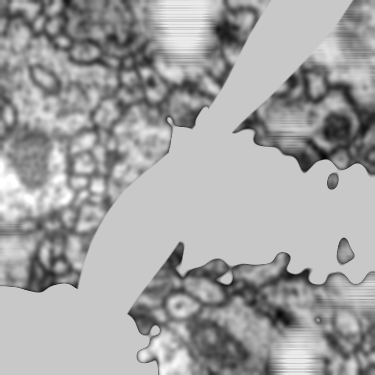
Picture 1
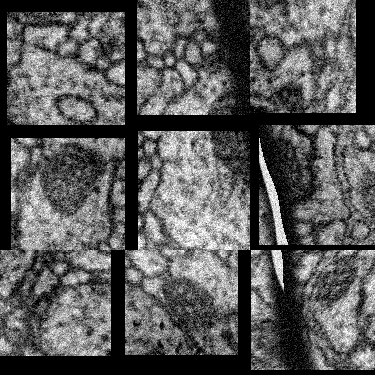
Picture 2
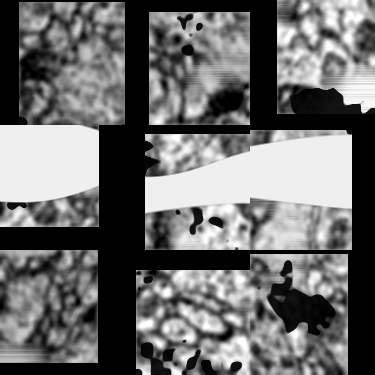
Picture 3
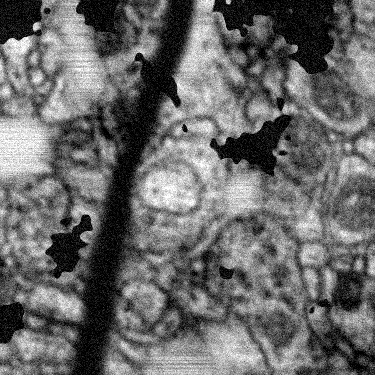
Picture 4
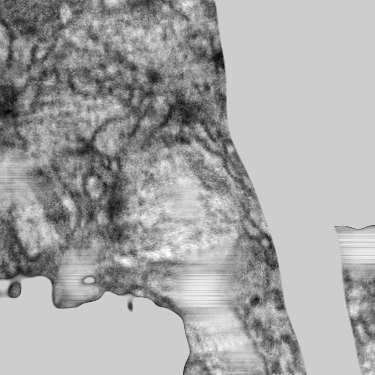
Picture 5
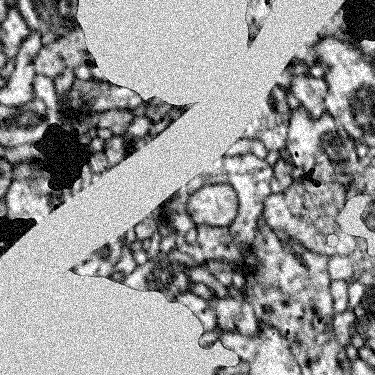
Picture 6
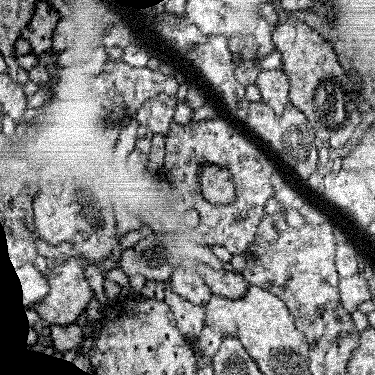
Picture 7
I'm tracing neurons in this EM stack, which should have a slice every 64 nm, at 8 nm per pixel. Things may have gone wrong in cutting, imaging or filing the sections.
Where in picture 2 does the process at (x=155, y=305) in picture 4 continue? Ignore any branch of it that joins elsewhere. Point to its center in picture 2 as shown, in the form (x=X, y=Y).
(x=152, y=264)

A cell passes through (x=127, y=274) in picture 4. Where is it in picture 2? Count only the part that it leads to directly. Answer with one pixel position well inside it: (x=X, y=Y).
(x=104, y=252)

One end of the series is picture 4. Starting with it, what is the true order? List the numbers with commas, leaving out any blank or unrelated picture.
4, 6, 7, 5, 3, 1, 2

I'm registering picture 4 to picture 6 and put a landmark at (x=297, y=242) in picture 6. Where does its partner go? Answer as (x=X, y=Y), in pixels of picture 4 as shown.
(x=262, y=228)

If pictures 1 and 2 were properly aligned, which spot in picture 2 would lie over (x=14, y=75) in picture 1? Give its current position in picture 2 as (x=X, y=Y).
(x=37, y=106)

